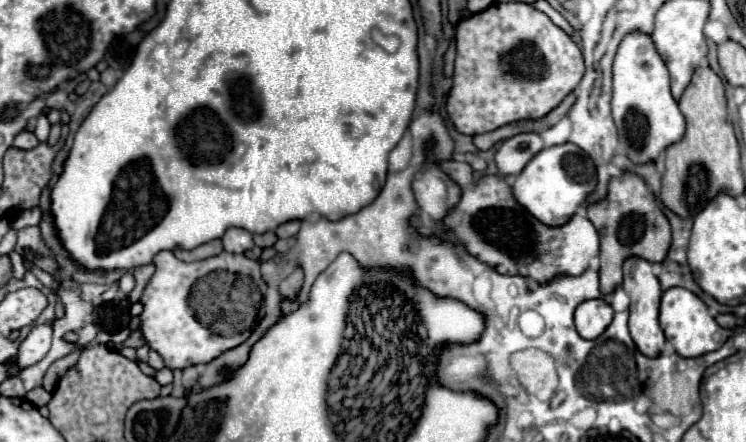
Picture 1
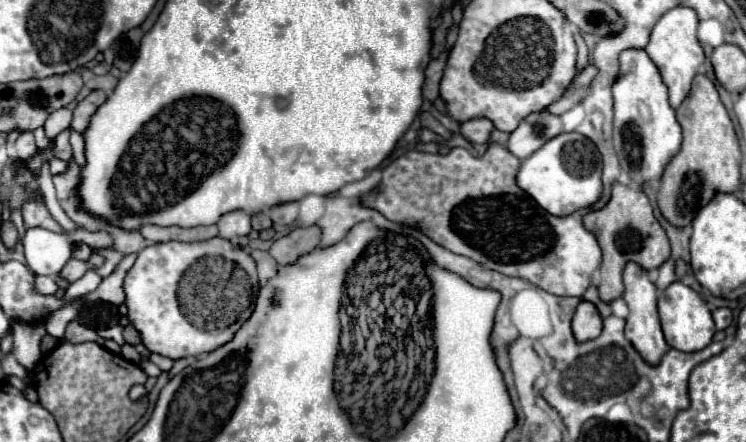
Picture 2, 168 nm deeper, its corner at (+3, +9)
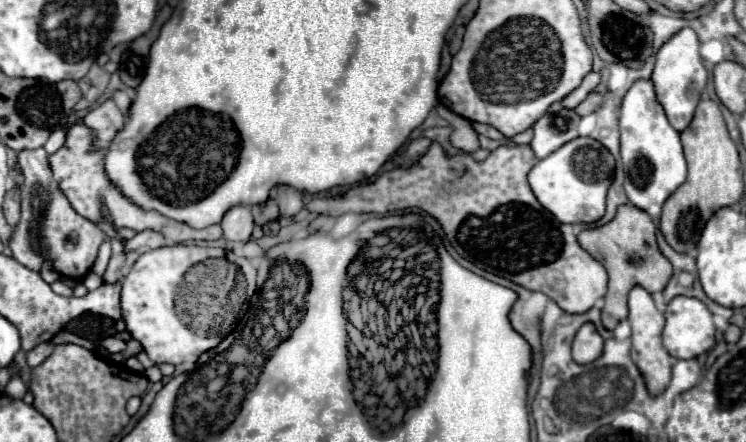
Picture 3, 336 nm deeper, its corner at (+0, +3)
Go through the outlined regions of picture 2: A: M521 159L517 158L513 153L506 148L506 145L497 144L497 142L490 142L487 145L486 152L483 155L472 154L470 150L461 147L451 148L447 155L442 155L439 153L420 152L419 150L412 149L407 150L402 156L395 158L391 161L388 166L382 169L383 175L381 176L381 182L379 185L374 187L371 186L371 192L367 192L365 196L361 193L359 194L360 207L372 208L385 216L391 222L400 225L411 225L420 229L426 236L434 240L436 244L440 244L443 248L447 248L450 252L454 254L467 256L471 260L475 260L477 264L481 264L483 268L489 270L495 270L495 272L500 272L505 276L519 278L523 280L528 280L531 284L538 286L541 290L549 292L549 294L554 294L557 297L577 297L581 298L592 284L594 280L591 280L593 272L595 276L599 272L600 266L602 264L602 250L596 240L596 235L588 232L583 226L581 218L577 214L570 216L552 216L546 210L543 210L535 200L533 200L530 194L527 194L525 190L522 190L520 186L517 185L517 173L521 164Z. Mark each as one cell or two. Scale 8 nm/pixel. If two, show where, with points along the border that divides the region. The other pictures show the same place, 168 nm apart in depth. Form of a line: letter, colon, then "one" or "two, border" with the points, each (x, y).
A: one

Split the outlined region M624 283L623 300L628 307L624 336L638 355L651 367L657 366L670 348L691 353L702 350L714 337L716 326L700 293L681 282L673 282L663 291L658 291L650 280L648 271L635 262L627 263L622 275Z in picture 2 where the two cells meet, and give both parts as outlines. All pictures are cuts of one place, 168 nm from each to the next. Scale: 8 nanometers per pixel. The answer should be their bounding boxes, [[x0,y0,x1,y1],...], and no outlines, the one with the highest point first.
[[622,262,670,367],[658,282,716,353]]

